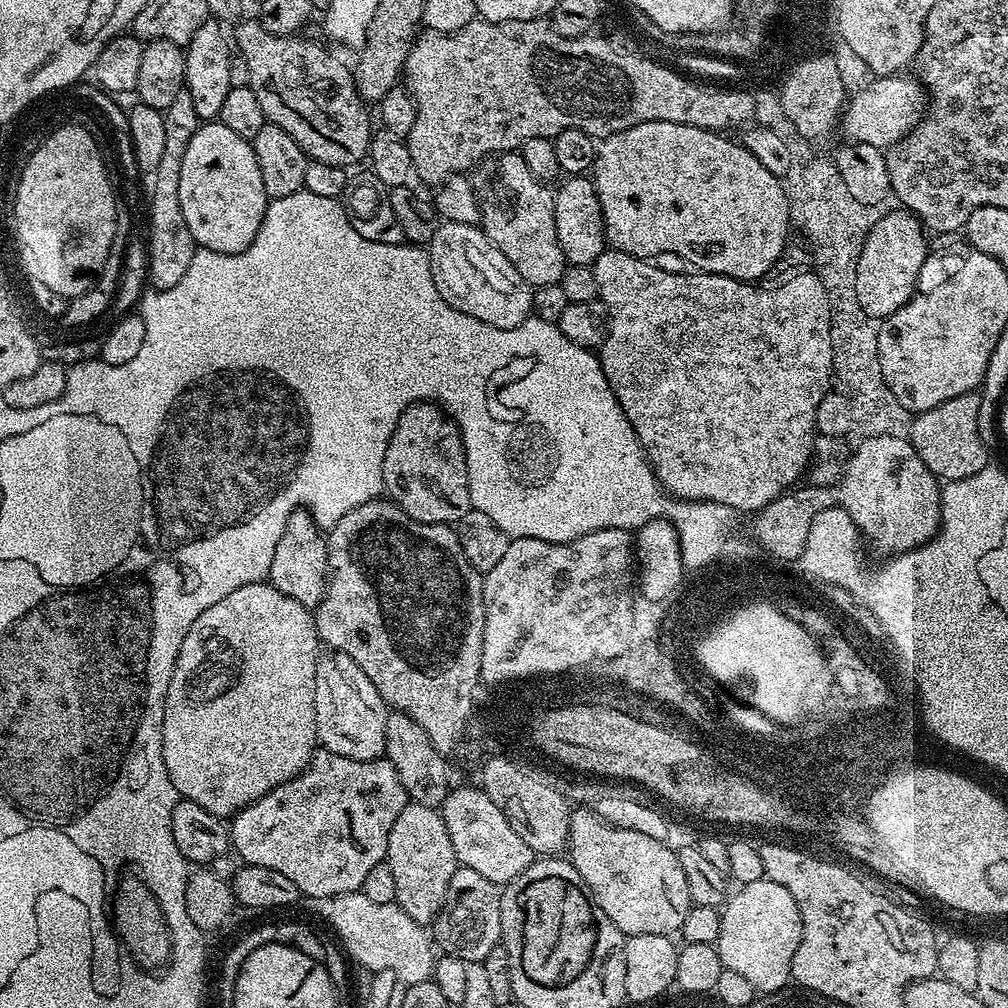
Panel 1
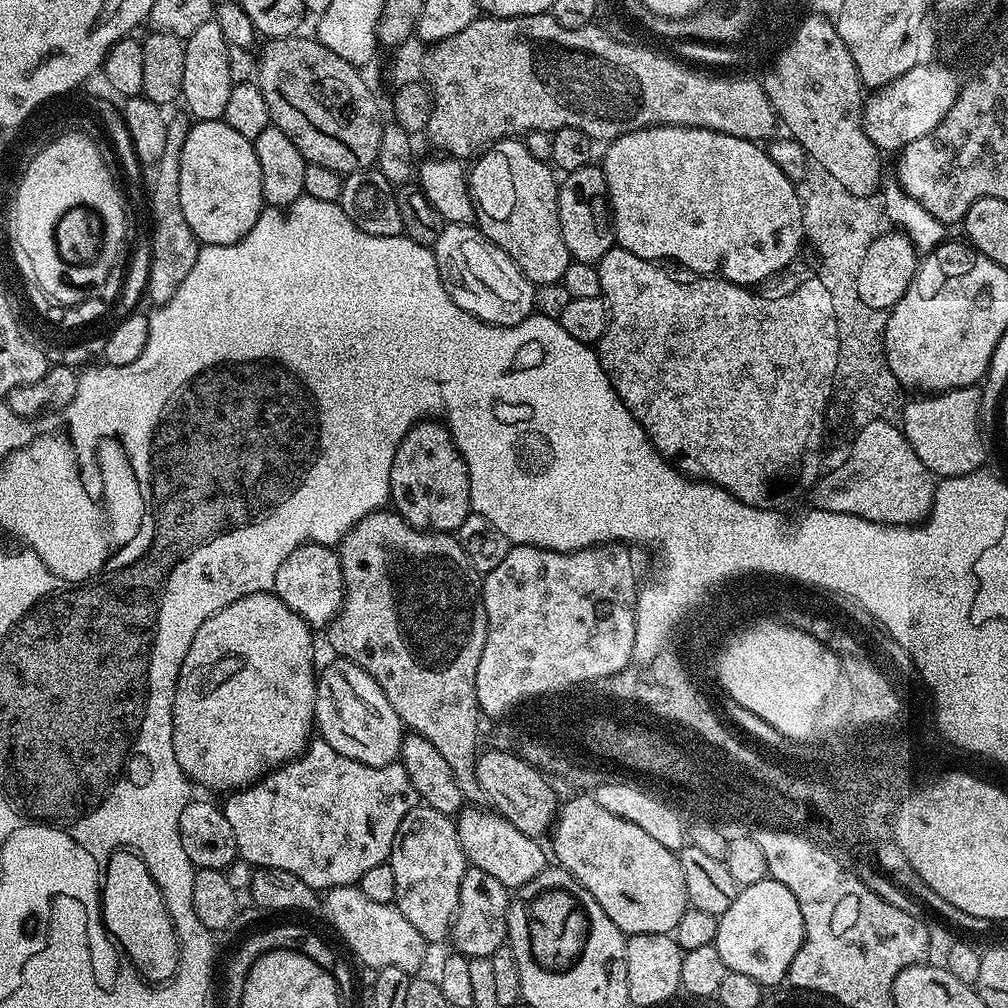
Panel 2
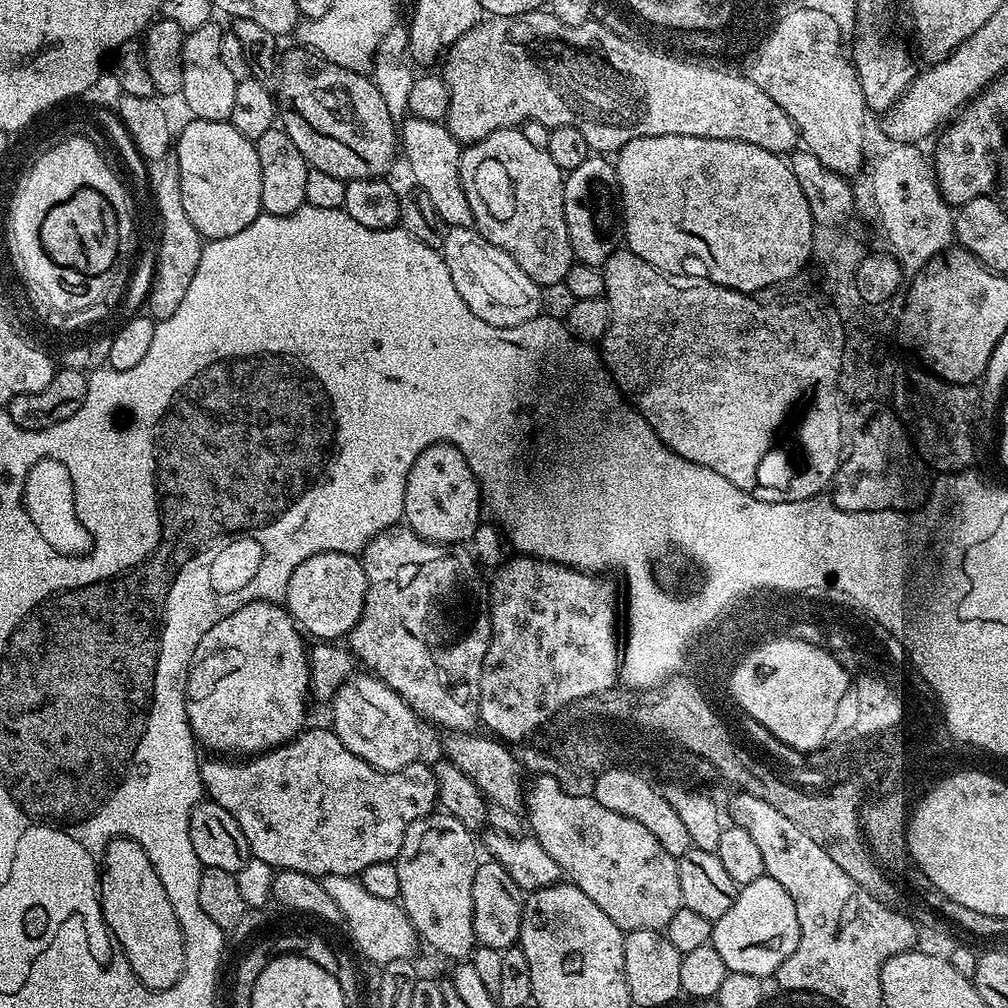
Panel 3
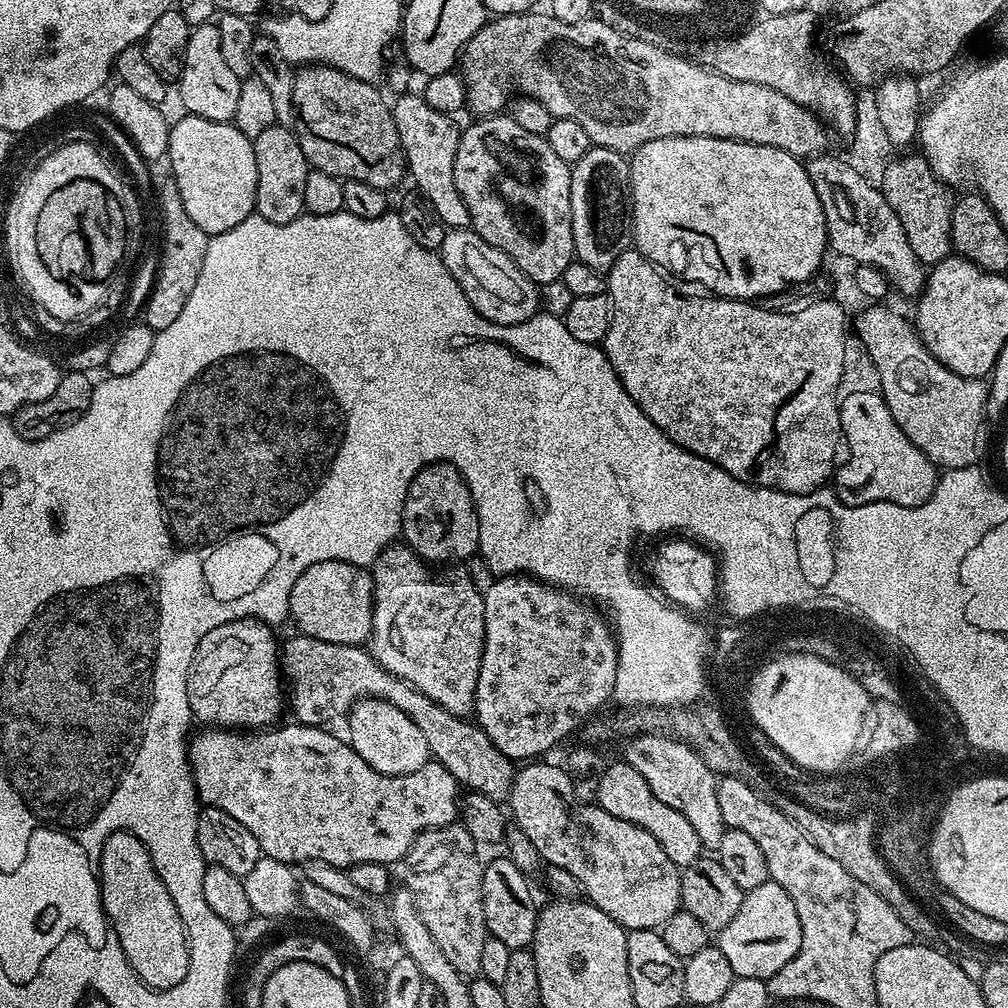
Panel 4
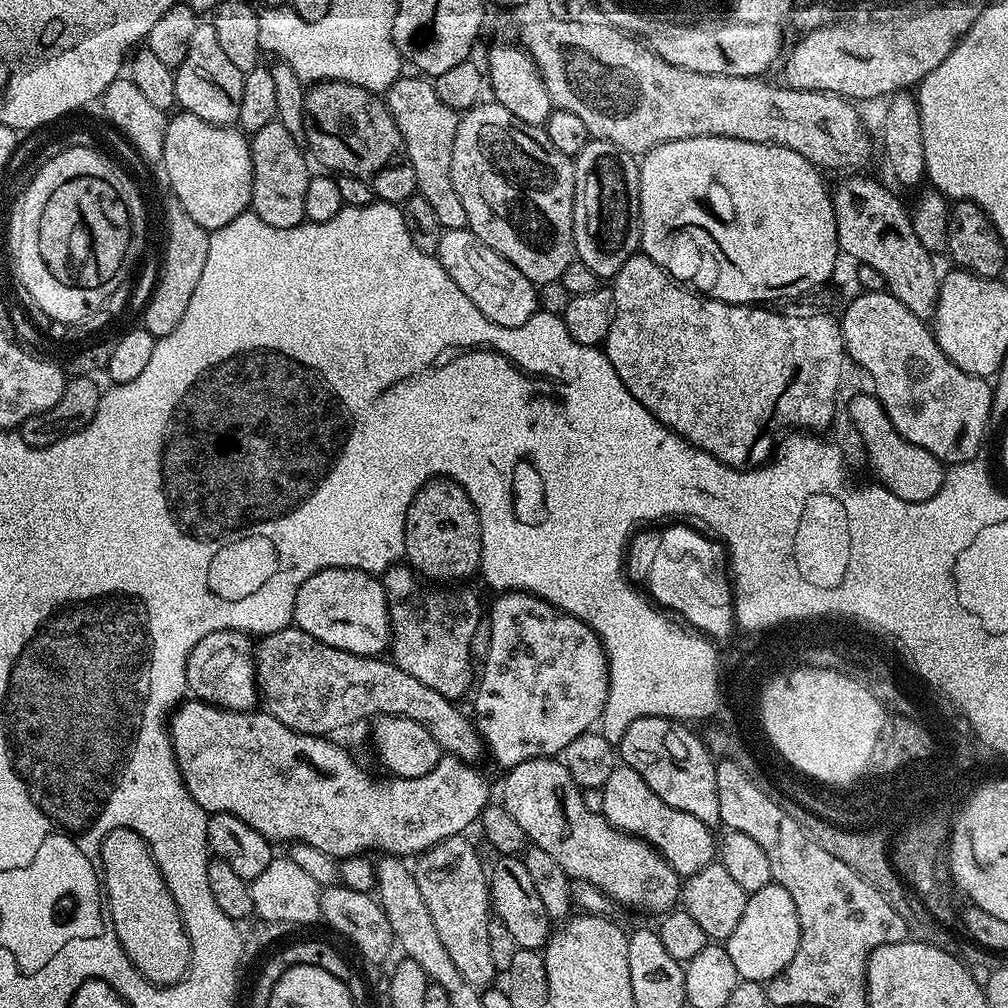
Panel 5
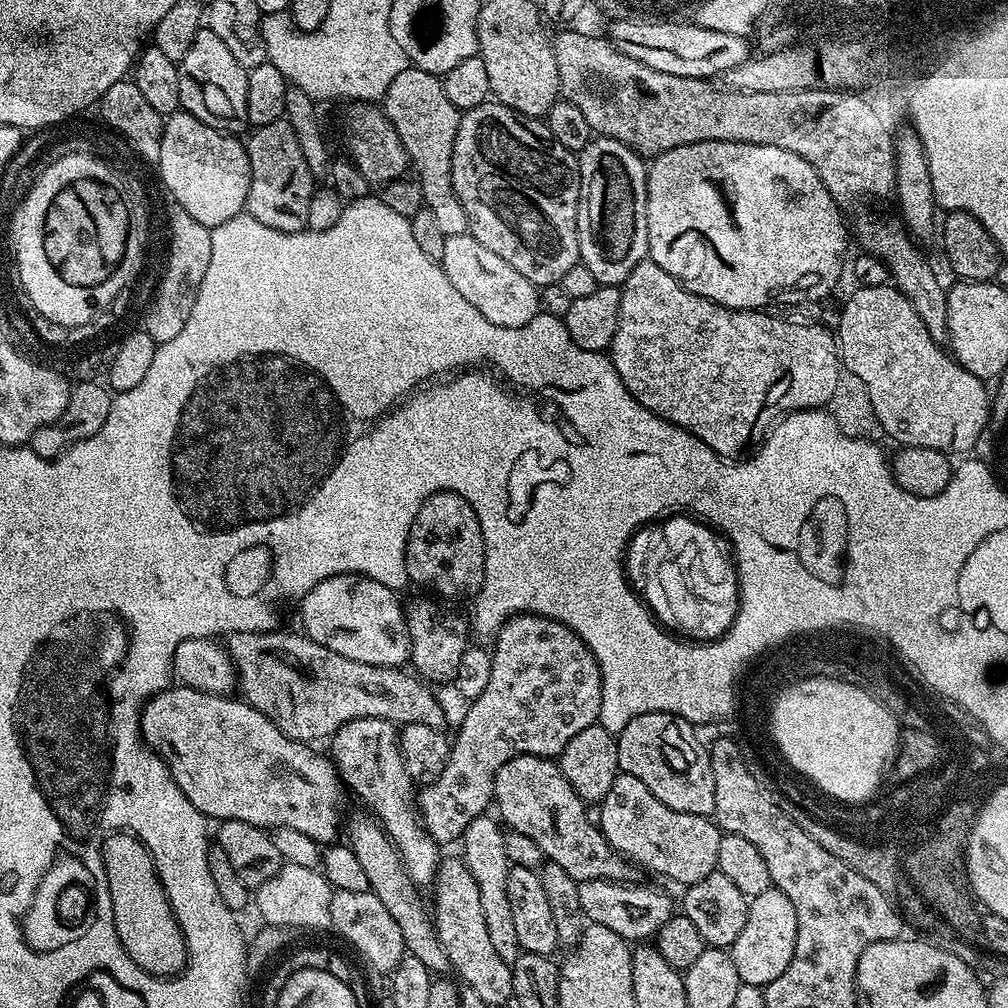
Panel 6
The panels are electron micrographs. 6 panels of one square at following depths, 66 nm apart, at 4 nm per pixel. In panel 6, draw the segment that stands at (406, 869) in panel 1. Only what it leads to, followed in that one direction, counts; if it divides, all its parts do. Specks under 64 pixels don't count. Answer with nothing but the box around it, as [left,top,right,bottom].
[434,859,512,1006]

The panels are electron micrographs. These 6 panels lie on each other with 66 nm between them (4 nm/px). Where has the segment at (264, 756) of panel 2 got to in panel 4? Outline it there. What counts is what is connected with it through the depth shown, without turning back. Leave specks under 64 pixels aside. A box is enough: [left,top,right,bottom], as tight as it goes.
[188,620,282,730]

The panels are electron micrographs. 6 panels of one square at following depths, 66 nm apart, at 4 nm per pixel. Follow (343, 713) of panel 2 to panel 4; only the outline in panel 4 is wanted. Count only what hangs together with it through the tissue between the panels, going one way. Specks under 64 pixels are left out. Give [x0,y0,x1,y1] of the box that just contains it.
[346,698,430,776]

